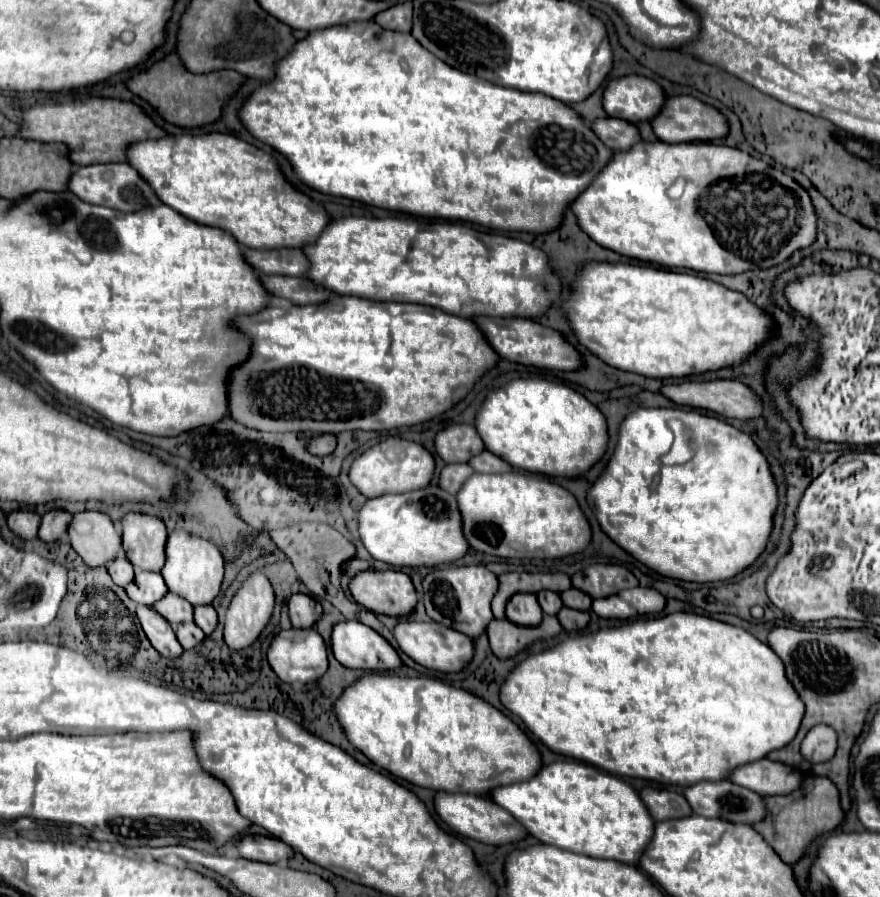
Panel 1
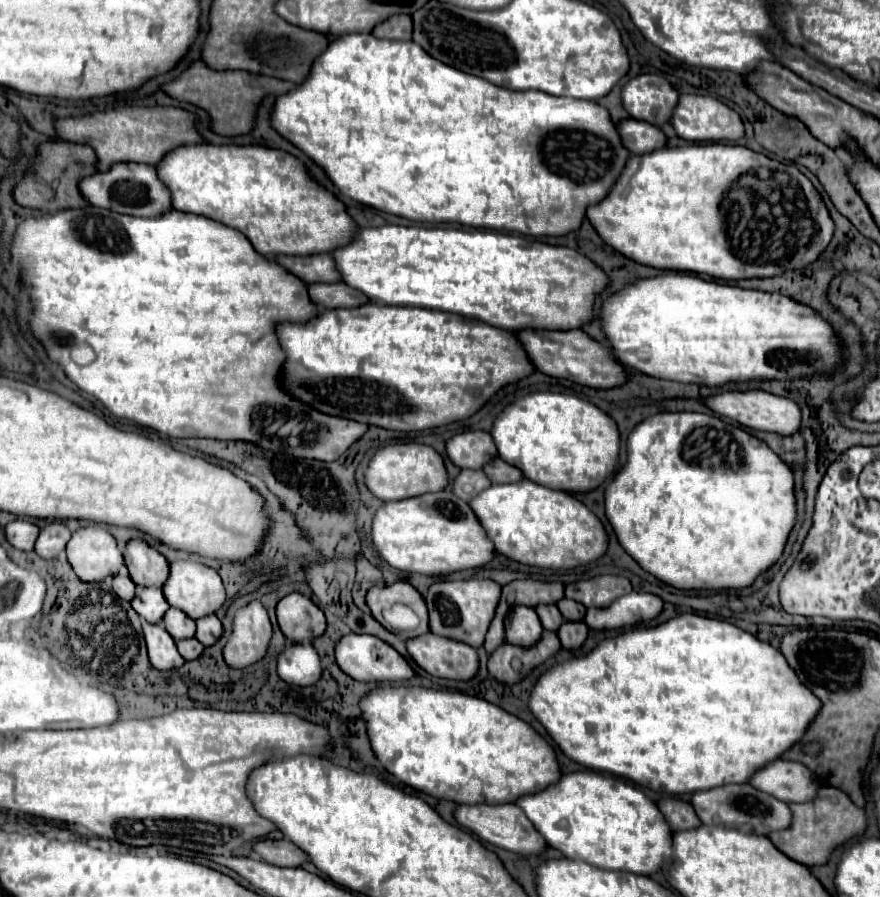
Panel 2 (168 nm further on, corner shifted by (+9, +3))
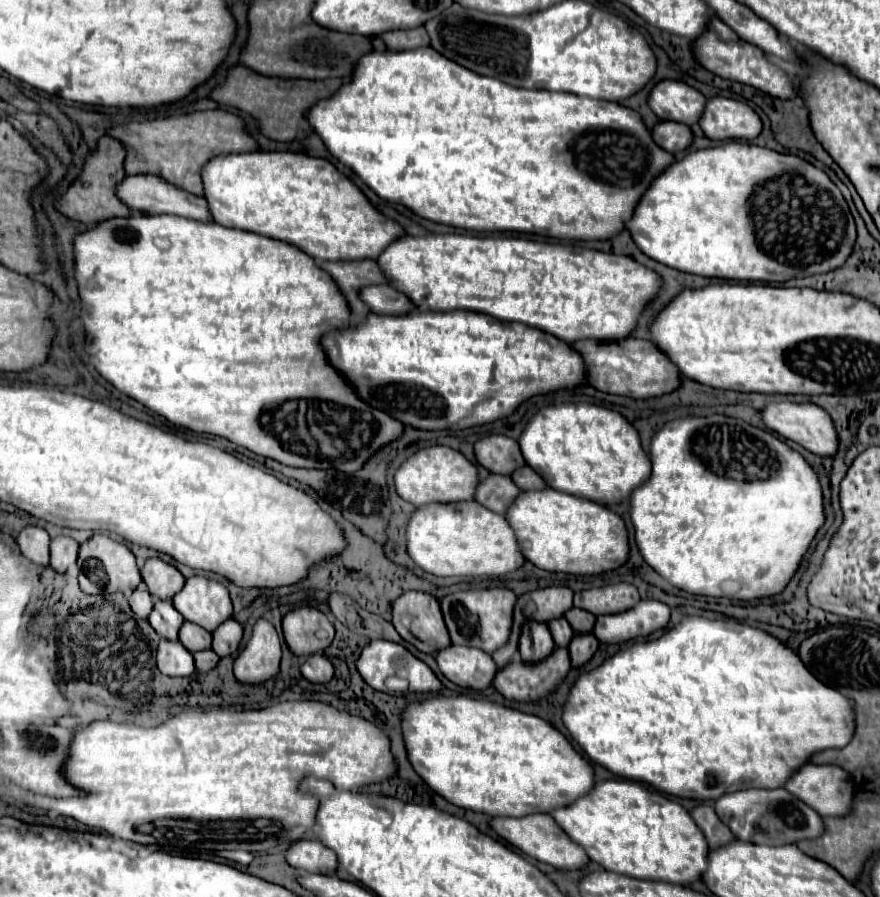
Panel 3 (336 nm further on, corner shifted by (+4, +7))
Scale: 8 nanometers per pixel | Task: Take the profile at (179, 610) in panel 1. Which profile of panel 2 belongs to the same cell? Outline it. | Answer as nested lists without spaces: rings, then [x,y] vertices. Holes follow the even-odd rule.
[[[169,607],[167,613],[163,615],[163,621],[165,629],[169,631],[169,635],[179,641],[179,639],[187,639],[187,637],[193,637],[195,635],[195,621],[191,617],[187,617],[181,609],[175,609],[175,607]]]

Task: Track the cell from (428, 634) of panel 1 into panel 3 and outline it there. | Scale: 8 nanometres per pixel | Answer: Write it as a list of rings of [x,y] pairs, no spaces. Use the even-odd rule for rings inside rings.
[[[452,645],[438,651],[434,657],[442,675],[466,689],[484,691],[498,671],[496,663],[488,653],[472,647]]]

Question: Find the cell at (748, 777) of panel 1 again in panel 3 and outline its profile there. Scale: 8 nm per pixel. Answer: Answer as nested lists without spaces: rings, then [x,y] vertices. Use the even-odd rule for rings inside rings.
[[[808,763],[786,783],[786,789],[794,797],[798,797],[806,805],[810,805],[822,817],[844,817],[844,813],[852,813],[854,785],[852,785],[852,779],[850,779],[848,771],[844,771],[838,765],[814,765],[814,763]]]

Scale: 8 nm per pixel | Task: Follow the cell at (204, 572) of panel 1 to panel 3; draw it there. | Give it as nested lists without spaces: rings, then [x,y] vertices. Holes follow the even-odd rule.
[[[200,575],[186,579],[184,589],[174,595],[172,603],[186,621],[204,627],[206,631],[214,631],[218,625],[232,617],[228,589],[222,583]]]

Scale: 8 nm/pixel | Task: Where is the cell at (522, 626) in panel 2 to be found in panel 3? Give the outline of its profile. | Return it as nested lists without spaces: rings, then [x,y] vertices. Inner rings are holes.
[[[530,623],[530,629],[522,629],[520,637],[520,655],[524,663],[542,661],[552,653],[554,639],[546,627],[546,623]]]

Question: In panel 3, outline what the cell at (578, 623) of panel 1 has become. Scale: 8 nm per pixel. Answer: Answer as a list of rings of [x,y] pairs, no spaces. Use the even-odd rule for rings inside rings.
[[[592,633],[576,635],[572,639],[572,643],[568,645],[572,667],[582,667],[584,663],[588,663],[592,659],[592,655],[596,653],[596,649],[598,649],[598,639]]]

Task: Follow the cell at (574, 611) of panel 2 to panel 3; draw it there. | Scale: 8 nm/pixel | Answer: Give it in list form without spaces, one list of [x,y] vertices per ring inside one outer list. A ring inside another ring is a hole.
[[[576,607],[566,613],[566,619],[572,625],[574,633],[592,633],[594,623],[596,623],[596,617],[592,613],[582,611],[582,609],[576,609]]]

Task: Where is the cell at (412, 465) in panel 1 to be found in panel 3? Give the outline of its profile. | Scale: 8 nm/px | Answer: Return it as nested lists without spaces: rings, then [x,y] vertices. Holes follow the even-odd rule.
[[[436,445],[420,449],[406,463],[402,463],[402,467],[396,471],[394,481],[398,495],[416,507],[428,503],[472,501],[478,485],[478,469],[462,453],[444,445]]]

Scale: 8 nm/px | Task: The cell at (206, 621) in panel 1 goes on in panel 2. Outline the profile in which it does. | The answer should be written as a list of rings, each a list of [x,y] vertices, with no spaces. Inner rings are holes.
[[[207,615],[207,617],[201,617],[197,623],[197,633],[195,637],[203,643],[203,645],[213,645],[219,635],[221,635],[221,621],[215,617],[215,615]]]

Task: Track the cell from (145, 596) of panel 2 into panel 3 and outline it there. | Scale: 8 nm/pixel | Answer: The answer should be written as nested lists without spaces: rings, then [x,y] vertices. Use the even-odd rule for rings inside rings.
[[[154,599],[154,607],[152,607],[148,621],[160,637],[164,637],[168,641],[178,641],[178,631],[180,631],[180,625],[184,623],[184,619],[180,617],[180,613],[174,609],[174,605],[170,601]]]

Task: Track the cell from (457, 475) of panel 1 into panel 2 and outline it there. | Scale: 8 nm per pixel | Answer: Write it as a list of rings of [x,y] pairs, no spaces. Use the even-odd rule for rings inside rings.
[[[461,469],[455,477],[453,483],[453,493],[463,499],[469,501],[475,497],[475,493],[487,489],[491,485],[491,481],[483,475],[483,471],[473,471],[473,469]]]

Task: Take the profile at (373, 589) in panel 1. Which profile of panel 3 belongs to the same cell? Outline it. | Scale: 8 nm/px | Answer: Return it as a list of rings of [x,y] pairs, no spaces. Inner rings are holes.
[[[418,591],[404,593],[402,597],[396,599],[392,607],[394,625],[400,625],[406,613],[414,617],[412,631],[410,631],[414,637],[418,637],[420,641],[434,639],[438,643],[438,649],[444,649],[450,645],[448,629],[444,625],[440,603],[436,601],[436,597],[428,593],[418,593]]]

